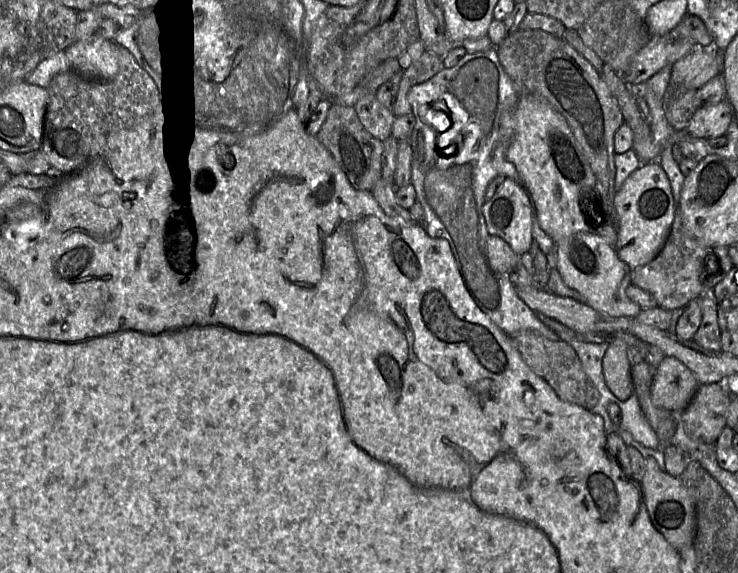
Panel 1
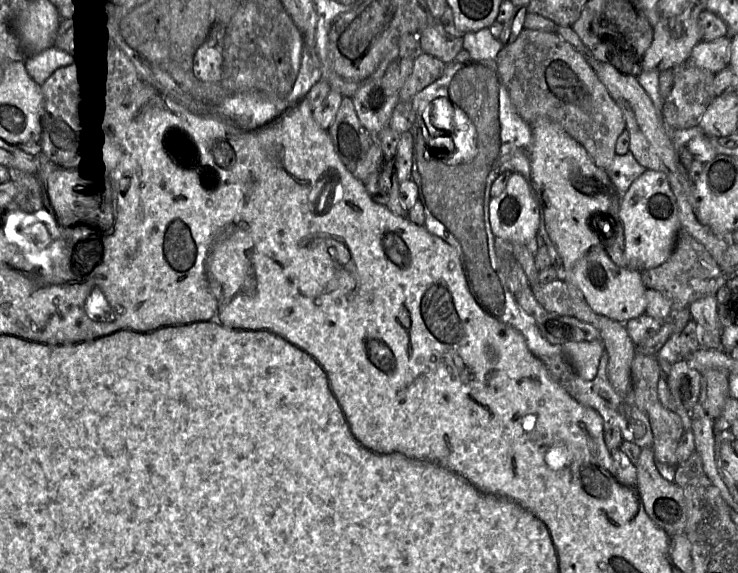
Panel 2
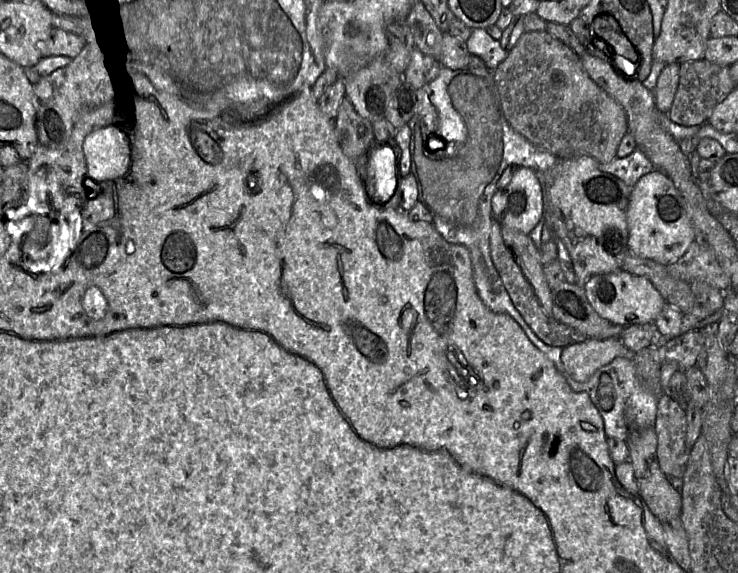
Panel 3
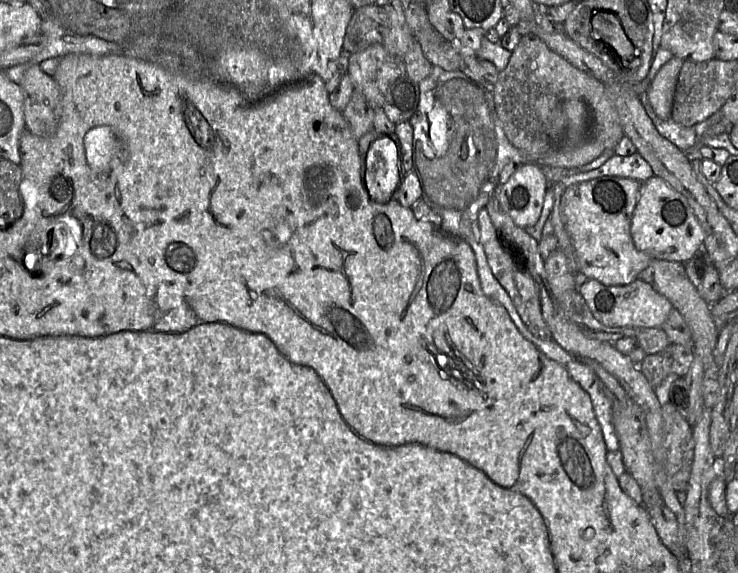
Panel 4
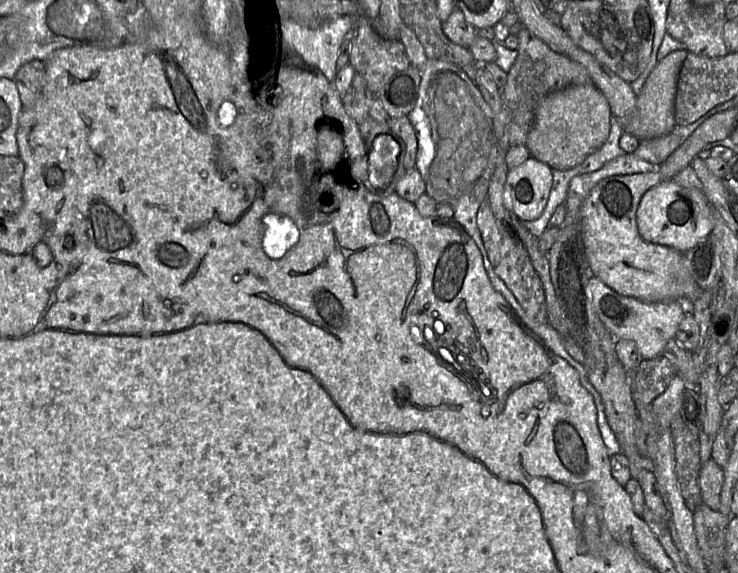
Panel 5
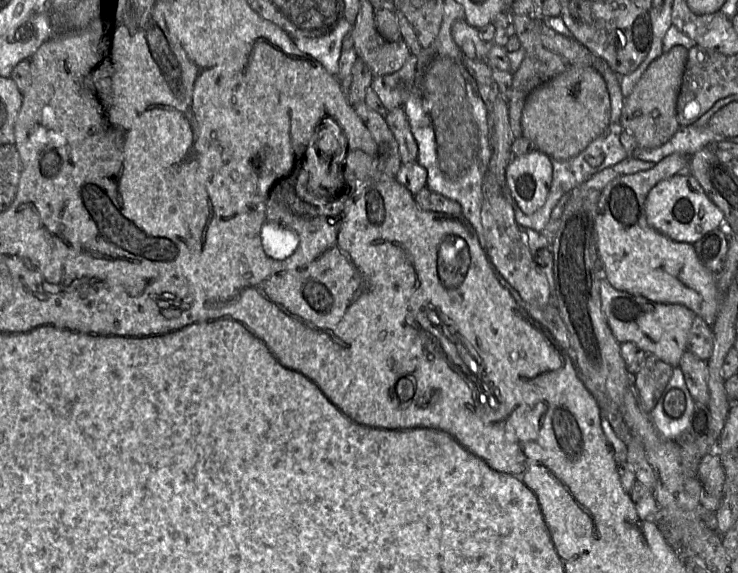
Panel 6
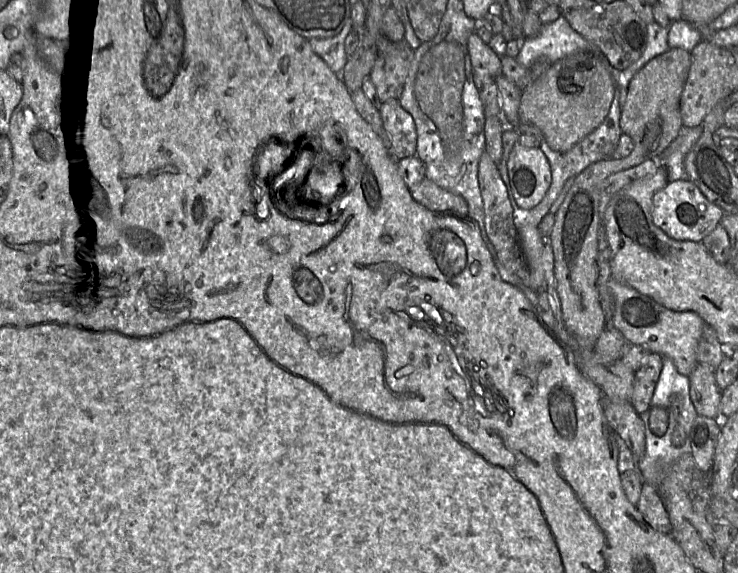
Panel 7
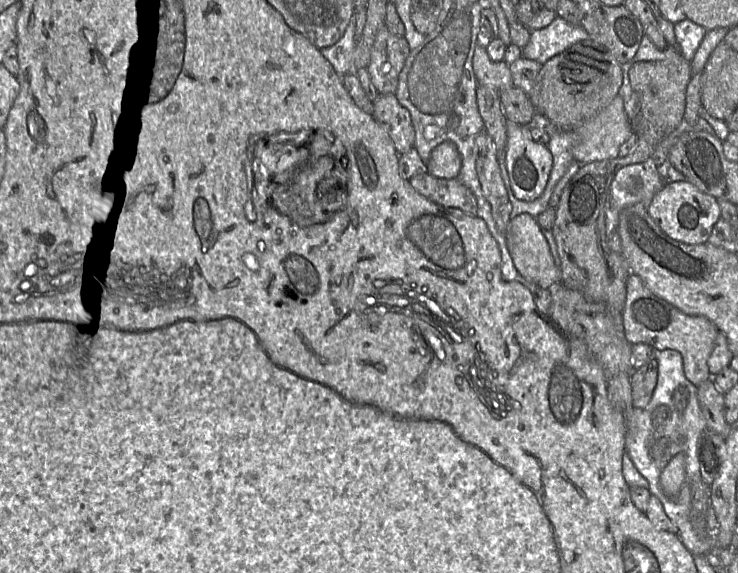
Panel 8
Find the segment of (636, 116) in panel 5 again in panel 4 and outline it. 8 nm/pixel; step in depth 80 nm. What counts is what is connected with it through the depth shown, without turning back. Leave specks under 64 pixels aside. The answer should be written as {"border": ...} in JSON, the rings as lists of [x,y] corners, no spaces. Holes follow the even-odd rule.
{"border":[[[672,56],[659,69],[645,93],[647,103],[661,119],[671,118],[676,84],[682,64],[681,58]]]}

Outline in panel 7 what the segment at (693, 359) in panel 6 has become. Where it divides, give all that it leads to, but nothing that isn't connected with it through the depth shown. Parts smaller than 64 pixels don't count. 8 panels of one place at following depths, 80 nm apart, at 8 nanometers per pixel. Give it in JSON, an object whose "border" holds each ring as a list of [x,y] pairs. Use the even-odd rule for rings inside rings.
{"border":[[[698,363],[688,376],[690,382],[690,397],[700,416],[718,418],[722,399],[714,370],[704,363]]]}

